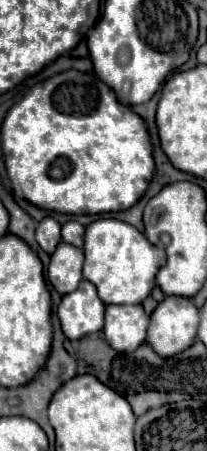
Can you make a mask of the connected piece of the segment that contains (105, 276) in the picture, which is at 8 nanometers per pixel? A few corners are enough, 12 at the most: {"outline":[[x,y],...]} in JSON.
{"outline":[[119,219],[84,234],[83,278],[103,303],[141,303],[161,247]]}

